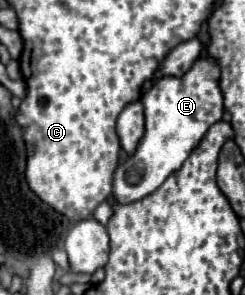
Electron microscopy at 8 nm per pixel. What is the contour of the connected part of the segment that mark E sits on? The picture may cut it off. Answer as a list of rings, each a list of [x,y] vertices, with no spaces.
[[[202,57],[186,75],[160,79],[148,95],[142,97],[146,127],[136,151],[114,171],[112,197],[116,203],[128,205],[158,189],[172,171],[182,167],[184,159],[192,153],[192,147],[204,137],[204,131],[222,119],[224,107],[216,79],[220,79],[220,67],[216,67],[214,59]]]

